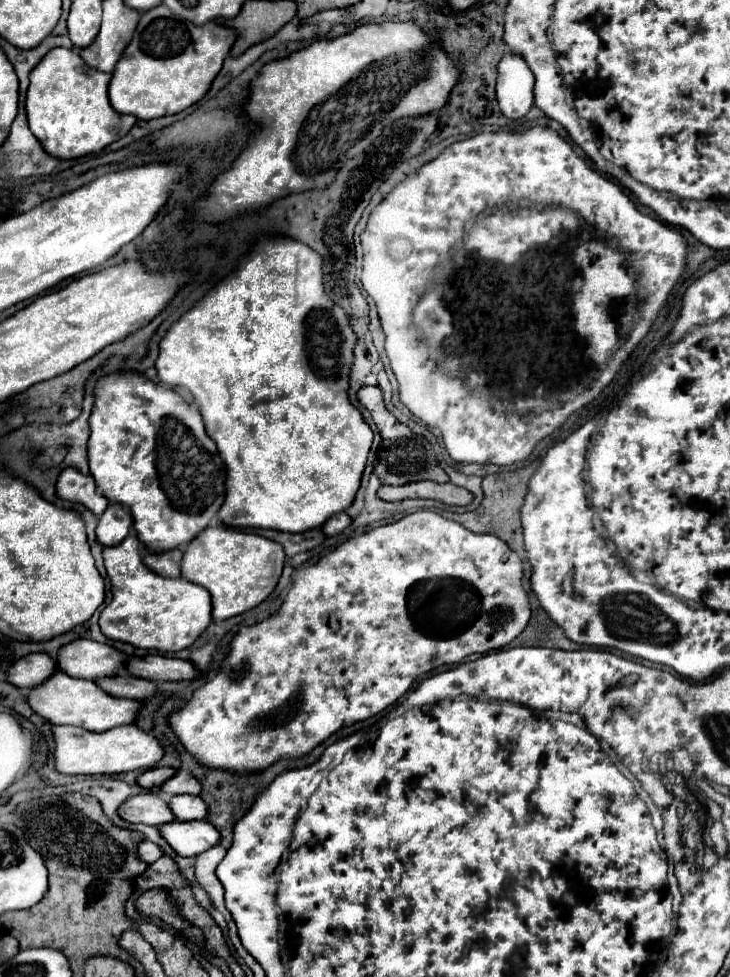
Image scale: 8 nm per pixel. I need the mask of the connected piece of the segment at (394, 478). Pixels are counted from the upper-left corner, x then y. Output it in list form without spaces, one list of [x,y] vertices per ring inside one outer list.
[[[362,387],[358,391],[358,399],[370,411],[382,439],[386,441],[386,443],[382,443],[384,445],[382,455],[376,459],[376,465],[374,465],[374,473],[378,475],[378,479],[382,483],[386,483],[386,485],[406,485],[410,481],[422,481],[422,479],[430,479],[430,481],[438,481],[438,483],[448,481],[448,475],[444,473],[444,469],[436,461],[436,453],[434,453],[432,445],[424,437],[412,433],[400,421],[396,421],[396,417],[386,409],[386,405],[382,401],[380,387]]]

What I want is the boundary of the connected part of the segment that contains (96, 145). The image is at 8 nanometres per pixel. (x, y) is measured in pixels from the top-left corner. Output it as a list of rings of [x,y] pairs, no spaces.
[[[52,49],[30,73],[26,95],[26,113],[30,131],[42,147],[58,159],[78,159],[102,151],[110,143],[122,139],[136,123],[134,115],[120,115],[108,101],[110,75],[94,71],[82,63],[74,49]]]

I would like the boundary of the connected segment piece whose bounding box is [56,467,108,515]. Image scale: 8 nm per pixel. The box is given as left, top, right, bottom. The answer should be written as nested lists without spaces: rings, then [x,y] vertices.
[[[68,467],[60,473],[56,483],[56,493],[62,499],[78,501],[88,507],[94,515],[102,515],[108,507],[108,499],[96,489],[96,481],[92,475],[82,475],[78,469]]]

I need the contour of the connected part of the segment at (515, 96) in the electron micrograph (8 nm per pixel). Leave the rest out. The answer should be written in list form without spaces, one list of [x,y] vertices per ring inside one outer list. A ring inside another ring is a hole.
[[[506,53],[498,63],[496,97],[500,109],[510,119],[524,117],[534,105],[534,75],[526,61],[516,53]]]

